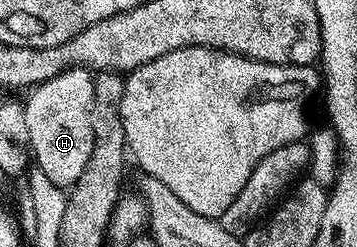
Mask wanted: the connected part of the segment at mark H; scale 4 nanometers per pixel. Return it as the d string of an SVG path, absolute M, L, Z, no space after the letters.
M66 69L56 77L45 79L39 85L34 86L26 94L23 106L23 118L27 132L25 140L29 146L30 156L34 164L49 179L53 179L58 185L70 187L75 180L85 171L85 163L89 163L89 155L93 152L93 91L95 90L95 78L90 69Z

